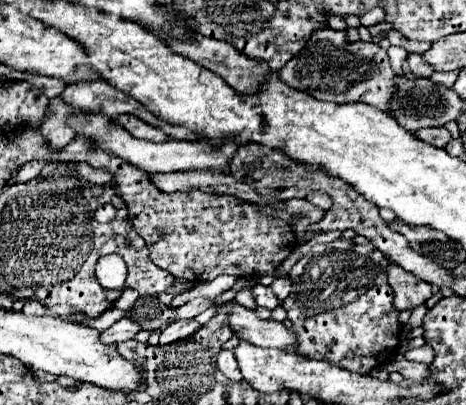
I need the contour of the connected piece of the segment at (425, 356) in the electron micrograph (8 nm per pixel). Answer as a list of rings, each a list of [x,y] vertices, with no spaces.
[[[422,346],[422,348],[414,348],[414,350],[408,350],[404,354],[408,360],[416,360],[416,362],[424,362],[424,364],[430,364],[432,358],[434,358],[434,352],[430,346]]]

